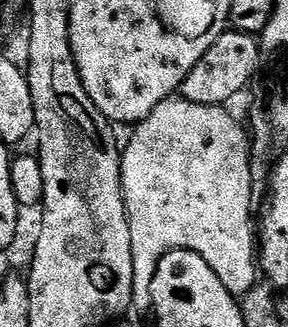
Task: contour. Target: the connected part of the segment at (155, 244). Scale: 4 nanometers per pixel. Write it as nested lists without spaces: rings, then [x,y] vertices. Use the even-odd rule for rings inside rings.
[[[172,96],[166,98],[161,104],[157,104],[157,108],[153,108],[150,116],[134,127],[135,132],[127,142],[127,150],[125,146],[122,151],[123,203],[127,209],[127,223],[131,233],[131,251],[133,252],[133,264],[136,268],[143,268],[143,266],[153,268],[159,263],[159,259],[174,250],[197,252],[197,256],[201,256],[205,260],[205,264],[209,264],[209,268],[213,268],[213,272],[217,272],[217,280],[221,280],[221,284],[225,284],[225,288],[230,294],[242,296],[253,288],[257,279],[257,230],[253,225],[253,218],[251,222],[253,199],[251,197],[249,134],[246,129],[243,131],[235,123],[234,116],[227,110],[229,109],[222,105],[205,106],[191,103],[182,96]]]

